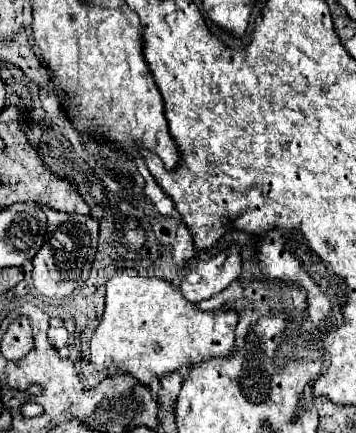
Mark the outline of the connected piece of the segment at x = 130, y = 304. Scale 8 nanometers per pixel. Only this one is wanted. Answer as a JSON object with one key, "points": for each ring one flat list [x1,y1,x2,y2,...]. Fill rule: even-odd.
{"points":[[118,269,116,275,106,283,106,307,100,325,96,327,90,341,90,363,96,369,118,367,134,375,140,383,150,385,152,379,160,379,166,371,178,371,188,367,192,361,226,355,234,347,234,329,238,313,222,305,214,311,202,311,196,303,184,299,180,287,160,277,144,277,132,269]]}

